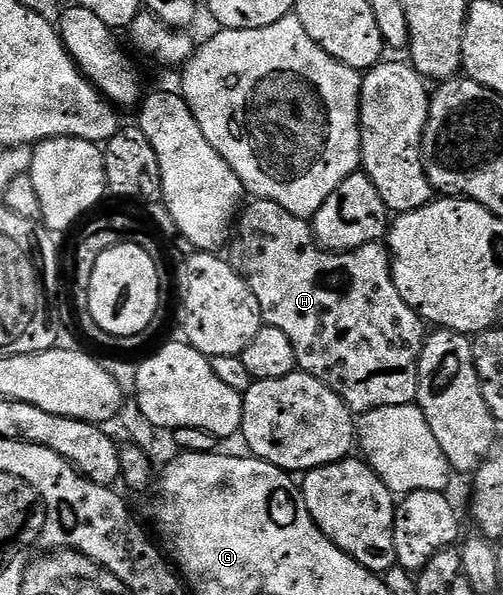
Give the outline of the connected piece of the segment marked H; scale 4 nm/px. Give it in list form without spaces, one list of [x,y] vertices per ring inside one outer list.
[[[259,198],[250,203],[250,206],[248,203],[240,211],[236,219],[235,229],[227,243],[227,261],[230,266],[237,269],[237,275],[248,284],[251,292],[255,292],[255,300],[259,300],[264,325],[279,328],[279,332],[285,333],[287,340],[291,340],[298,367],[312,378],[320,380],[324,386],[330,386],[353,412],[364,412],[384,406],[414,405],[417,400],[417,359],[421,356],[421,345],[425,342],[427,326],[423,319],[405,303],[403,296],[399,296],[399,288],[395,288],[395,280],[389,267],[388,249],[381,242],[369,242],[358,250],[330,252],[315,241],[312,225],[306,219],[296,218],[291,212],[287,212],[287,208],[266,198]]]

